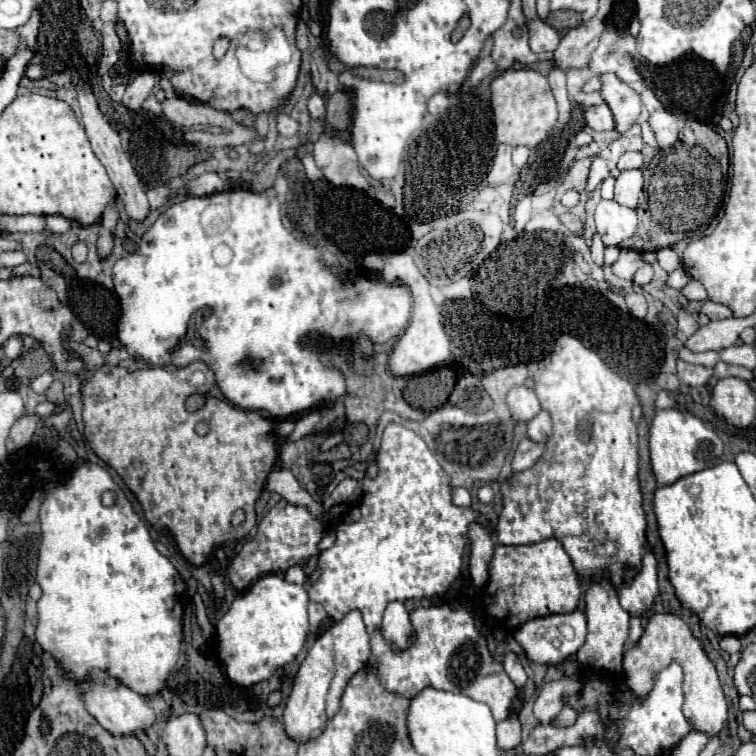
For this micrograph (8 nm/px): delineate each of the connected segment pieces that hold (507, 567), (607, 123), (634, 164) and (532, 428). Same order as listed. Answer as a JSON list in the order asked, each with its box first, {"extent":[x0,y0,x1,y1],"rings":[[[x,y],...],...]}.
[{"extent":[482,538,580,636],"rings":[[[556,538],[526,546],[494,546],[488,572],[490,580],[482,592],[482,604],[488,616],[500,622],[506,636],[512,636],[524,622],[532,618],[568,614],[580,604],[580,580],[568,554]]]},{"extent":[584,104,614,130],"rings":[[[606,104],[584,108],[584,120],[592,130],[614,130],[614,118]]]},{"extent":[618,152,644,170],"rings":[[[626,152],[618,160],[618,170],[632,170],[632,168],[644,168],[644,158],[640,152]]]},{"extent":[528,410,552,442],"rings":[[[542,410],[538,416],[534,416],[530,422],[528,422],[528,438],[534,440],[534,442],[546,442],[552,434],[552,420],[550,420],[550,414],[546,410]]]}]

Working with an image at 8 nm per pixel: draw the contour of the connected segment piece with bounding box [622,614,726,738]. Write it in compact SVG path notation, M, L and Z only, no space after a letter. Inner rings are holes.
M652 614L648 618L646 630L638 642L638 646L626 650L624 654L624 664L622 664L622 674L626 680L626 686L632 690L634 696L644 698L650 694L656 674L664 670L670 662L678 662L684 670L684 706L682 712L690 720L692 730L706 734L708 738L716 738L726 724L726 700L722 694L722 686L716 674L714 664L702 650L700 642L692 636L690 628L672 614Z

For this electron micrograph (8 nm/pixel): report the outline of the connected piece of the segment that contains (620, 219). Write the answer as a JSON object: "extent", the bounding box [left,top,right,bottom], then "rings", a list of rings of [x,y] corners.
{"extent":[594,200,638,246],"rings":[[[600,200],[594,212],[594,222],[604,246],[618,246],[636,232],[638,218],[634,210],[614,200]]]}

